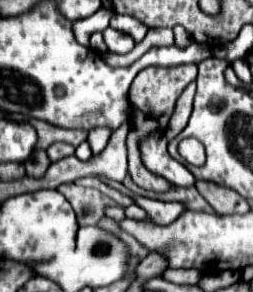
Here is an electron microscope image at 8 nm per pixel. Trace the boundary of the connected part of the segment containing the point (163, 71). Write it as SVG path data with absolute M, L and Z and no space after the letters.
M183 64L179 68L145 68L135 76L131 90L129 89L129 104L133 108L131 116L131 130L127 136L127 148L129 148L129 174L133 182L145 190L153 192L167 192L171 190L171 184L153 172L149 172L141 160L141 140L147 138L153 132L161 132L169 126L169 118L175 112L175 102L185 90L185 86L195 80L197 76L197 66L195 64Z

